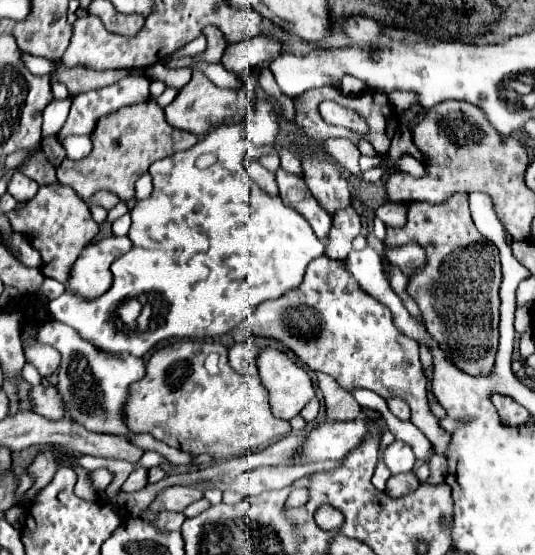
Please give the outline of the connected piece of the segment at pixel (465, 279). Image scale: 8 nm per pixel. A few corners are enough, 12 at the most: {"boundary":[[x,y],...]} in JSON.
{"boundary":[[467,194],[411,204],[395,246],[431,336],[471,376],[499,340],[501,264]]}

